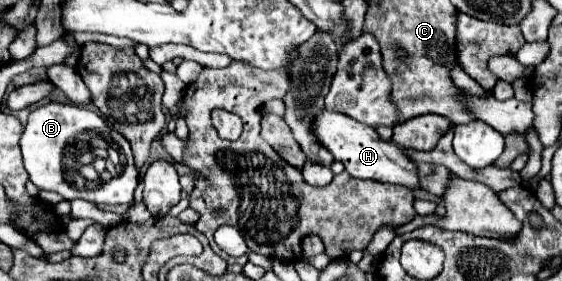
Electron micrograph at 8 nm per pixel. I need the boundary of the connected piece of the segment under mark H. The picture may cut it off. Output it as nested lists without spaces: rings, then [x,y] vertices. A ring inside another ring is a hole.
[[[321,109],[313,123],[311,123],[311,133],[315,139],[337,159],[345,165],[345,169],[359,179],[373,179],[373,181],[387,181],[387,183],[399,183],[403,187],[417,189],[417,175],[415,175],[415,163],[409,161],[403,151],[395,143],[383,141],[377,131],[369,125],[363,125],[347,115],[341,115],[337,111]]]

